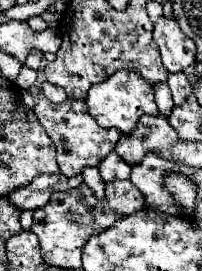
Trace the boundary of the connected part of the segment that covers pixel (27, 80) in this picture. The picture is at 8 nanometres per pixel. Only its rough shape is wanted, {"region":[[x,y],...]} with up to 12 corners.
{"region":[[22,66],[16,84],[26,90],[36,82],[36,70]]}

